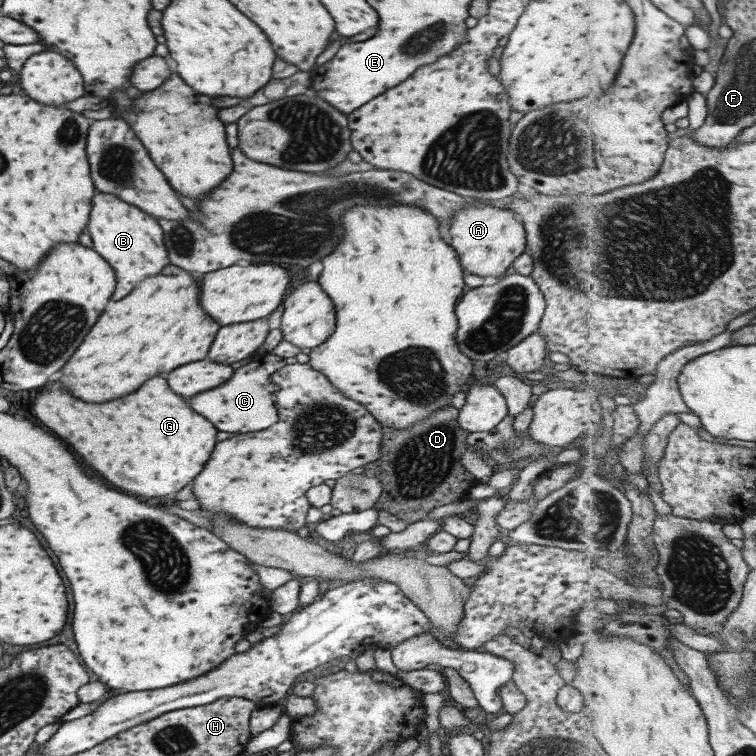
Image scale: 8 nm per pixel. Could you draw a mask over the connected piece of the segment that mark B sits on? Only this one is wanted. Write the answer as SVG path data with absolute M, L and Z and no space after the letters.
M93 194L85 232L91 238L91 248L113 269L116 283L111 300L121 300L137 282L161 274L161 268L169 264L163 246L163 232L156 218L113 194Z

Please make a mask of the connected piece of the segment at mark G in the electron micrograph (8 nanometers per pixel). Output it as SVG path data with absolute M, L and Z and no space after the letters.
M159 376L143 382L133 394L103 404L87 404L71 398L63 390L47 390L37 396L33 412L41 424L53 428L51 432L61 438L79 456L79 460L93 472L97 472L105 482L123 492L143 498L173 498L177 490L187 486L195 478L195 474L203 470L203 464L209 460L209 454L215 446L217 430L205 418L193 414L193 410L189 410L185 402L177 398L177 394L173 394L167 388L165 380Z

